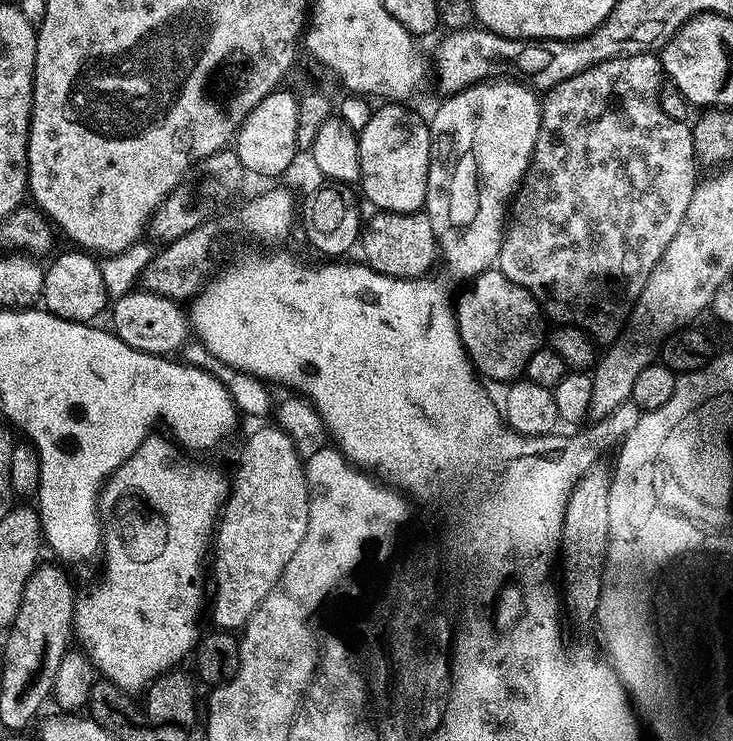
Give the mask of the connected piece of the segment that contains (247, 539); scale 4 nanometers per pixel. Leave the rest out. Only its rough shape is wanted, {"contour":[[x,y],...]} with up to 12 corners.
{"contour":[[250,433],[210,566],[232,582],[217,629],[243,629],[306,538],[297,441]]}

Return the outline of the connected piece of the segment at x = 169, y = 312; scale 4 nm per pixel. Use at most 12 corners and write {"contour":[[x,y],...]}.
{"contour":[[131,290],[110,308],[111,331],[134,350],[179,353],[190,336],[170,297]]}

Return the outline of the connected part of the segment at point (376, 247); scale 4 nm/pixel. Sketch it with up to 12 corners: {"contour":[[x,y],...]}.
{"contour":[[427,211],[363,225],[363,263],[399,280],[427,277],[441,255]]}

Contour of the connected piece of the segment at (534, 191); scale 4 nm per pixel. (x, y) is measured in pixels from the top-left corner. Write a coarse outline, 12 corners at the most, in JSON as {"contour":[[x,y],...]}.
{"contour":[[659,55],[547,89],[498,271],[624,331],[698,183]]}

